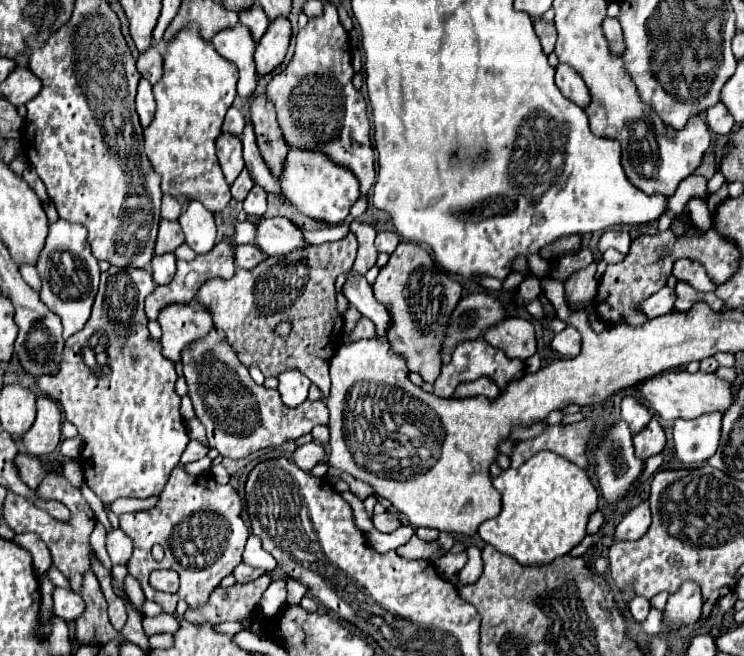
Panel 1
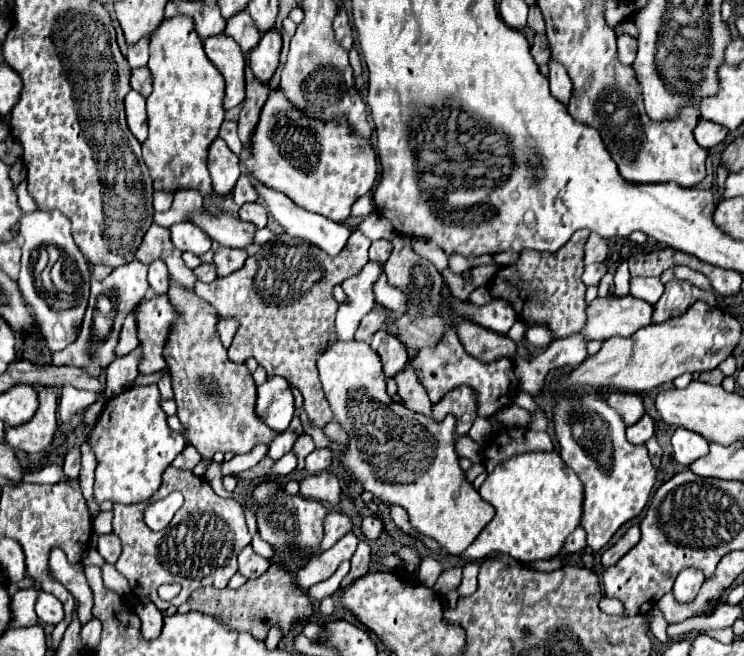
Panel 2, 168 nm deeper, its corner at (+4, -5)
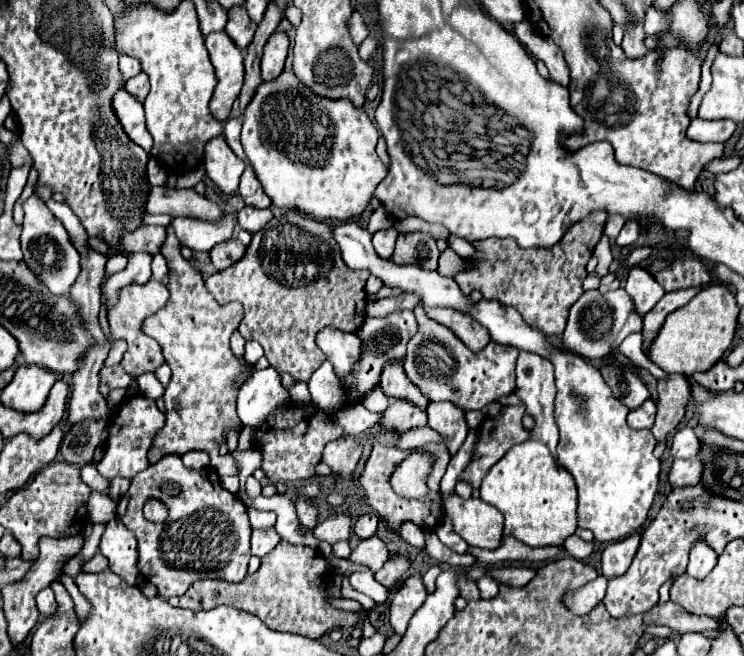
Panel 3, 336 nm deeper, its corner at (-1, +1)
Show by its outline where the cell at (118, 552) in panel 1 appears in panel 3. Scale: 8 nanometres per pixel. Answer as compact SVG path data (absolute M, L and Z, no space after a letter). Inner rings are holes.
M113 519L105 525L99 551L109 559L109 569L113 573L123 577L131 585L137 583L139 571L135 569L135 535L127 531L119 519Z

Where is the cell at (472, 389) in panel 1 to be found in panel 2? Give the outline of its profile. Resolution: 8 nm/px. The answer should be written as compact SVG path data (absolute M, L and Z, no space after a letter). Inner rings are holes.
M458 387L446 393L436 405L432 405L432 419L436 423L440 423L440 419L446 415L456 417L456 435L468 435L468 429L478 417L474 393L470 387Z

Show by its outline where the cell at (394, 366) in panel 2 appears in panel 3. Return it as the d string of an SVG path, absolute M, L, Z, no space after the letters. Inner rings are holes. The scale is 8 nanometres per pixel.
M387 361L387 365L383 367L379 385L387 393L387 397L411 399L411 403L419 405L421 409L425 409L429 403L429 399L423 397L423 393L409 381L409 377L403 369L403 361Z

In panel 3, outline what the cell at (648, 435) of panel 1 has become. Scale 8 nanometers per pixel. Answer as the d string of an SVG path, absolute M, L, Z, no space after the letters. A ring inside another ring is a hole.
M649 399L649 401L643 403L639 409L629 411L627 423L629 423L631 429L651 429L651 425L653 425L653 421L655 421L655 413L657 413L655 401Z

